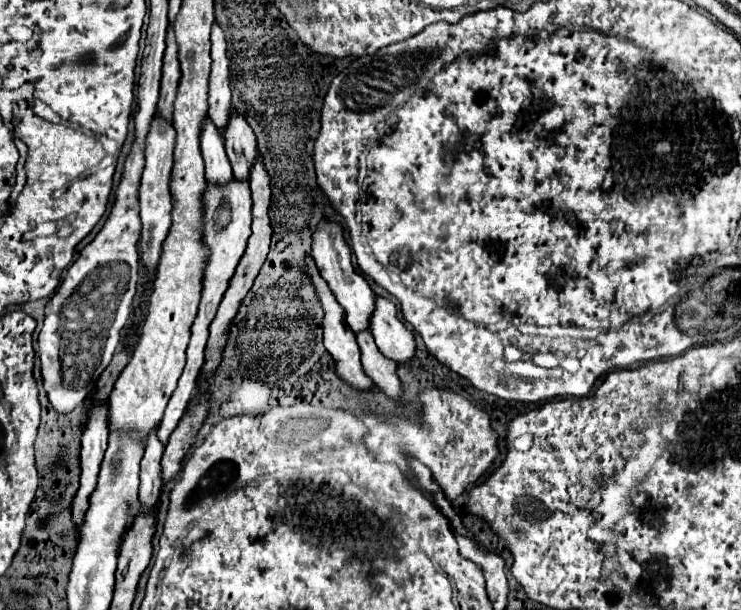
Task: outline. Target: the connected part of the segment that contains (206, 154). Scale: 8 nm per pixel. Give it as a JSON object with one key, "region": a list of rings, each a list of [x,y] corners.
{"region":[[[205,117],[205,127],[201,127],[201,155],[205,159],[205,175],[211,183],[227,183],[233,177],[225,141],[209,117]]]}

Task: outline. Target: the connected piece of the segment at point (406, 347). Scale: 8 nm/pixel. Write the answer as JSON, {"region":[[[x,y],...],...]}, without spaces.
{"region":[[[375,295],[375,311],[369,317],[371,333],[379,351],[395,363],[407,363],[415,353],[415,339],[397,319],[397,309],[391,299]]]}

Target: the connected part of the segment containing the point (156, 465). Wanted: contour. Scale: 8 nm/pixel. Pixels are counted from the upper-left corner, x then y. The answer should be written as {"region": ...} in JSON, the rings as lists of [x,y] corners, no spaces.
{"region":[[[157,427],[153,435],[149,435],[147,449],[141,461],[141,487],[139,487],[139,501],[141,511],[149,511],[161,493],[161,457],[163,457],[163,443],[157,439]]]}

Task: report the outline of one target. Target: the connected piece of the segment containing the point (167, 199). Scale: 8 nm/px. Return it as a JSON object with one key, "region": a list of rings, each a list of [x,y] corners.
{"region":[[[153,115],[153,123],[149,125],[149,135],[145,139],[145,169],[143,169],[143,179],[141,179],[141,189],[139,189],[139,201],[141,201],[141,247],[143,247],[143,263],[147,265],[149,271],[155,269],[159,255],[161,255],[161,245],[169,233],[171,227],[171,193],[169,193],[169,175],[173,167],[173,143],[175,143],[175,131],[173,123],[165,117]]]}

